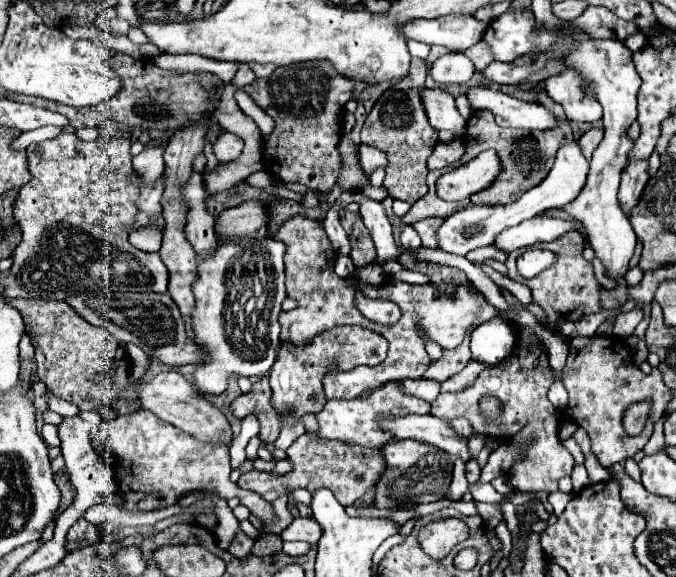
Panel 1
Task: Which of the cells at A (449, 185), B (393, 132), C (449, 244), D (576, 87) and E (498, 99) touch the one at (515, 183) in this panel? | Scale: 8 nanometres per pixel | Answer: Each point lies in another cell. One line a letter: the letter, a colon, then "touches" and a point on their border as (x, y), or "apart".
A: touches (466, 163)
B: touches (427, 190)
C: touches (521, 194)
D: touches (555, 103)
E: touches (522, 129)

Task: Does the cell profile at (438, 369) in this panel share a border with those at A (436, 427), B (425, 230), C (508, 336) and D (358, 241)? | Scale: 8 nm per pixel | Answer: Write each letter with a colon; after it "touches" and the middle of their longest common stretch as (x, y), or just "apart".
A: apart
B: apart
C: touches (469, 344)
D: apart

